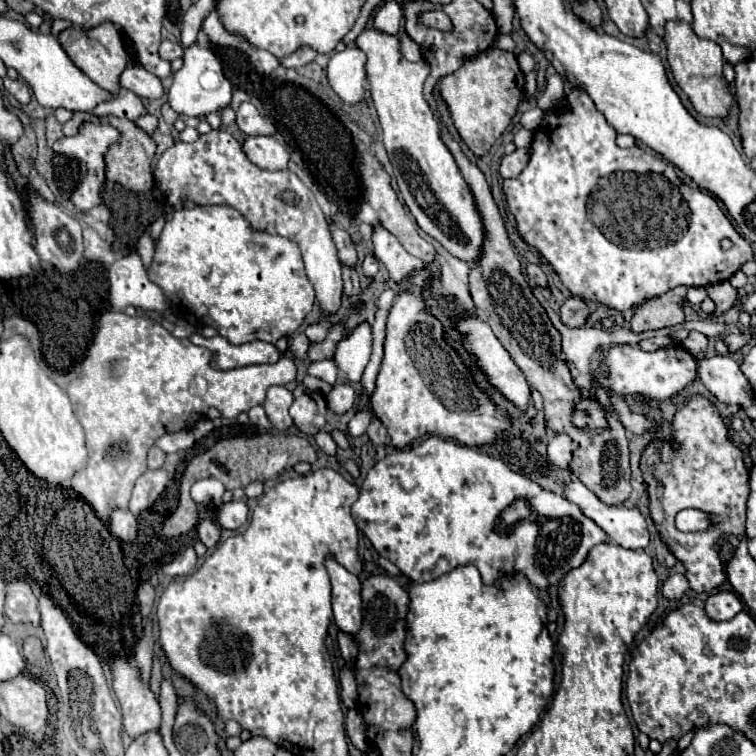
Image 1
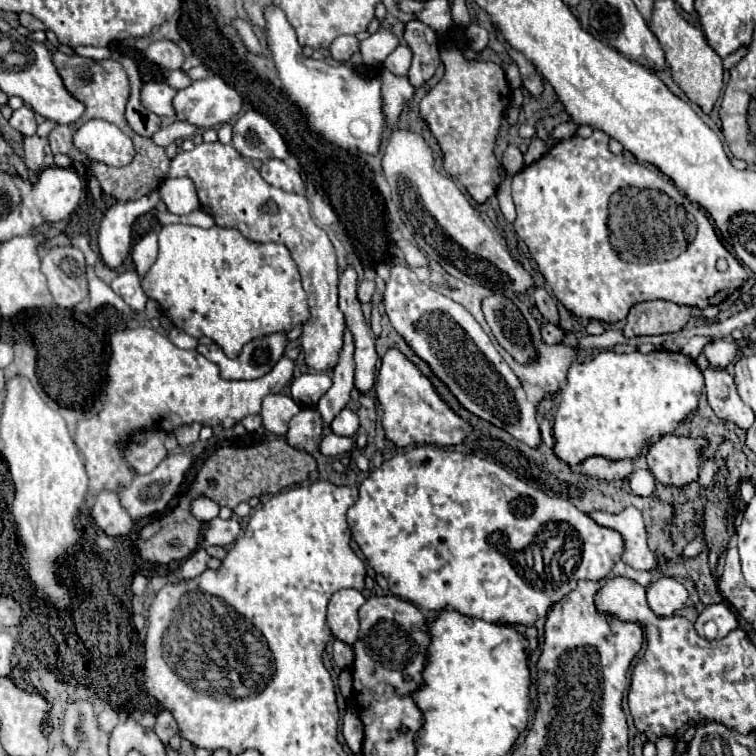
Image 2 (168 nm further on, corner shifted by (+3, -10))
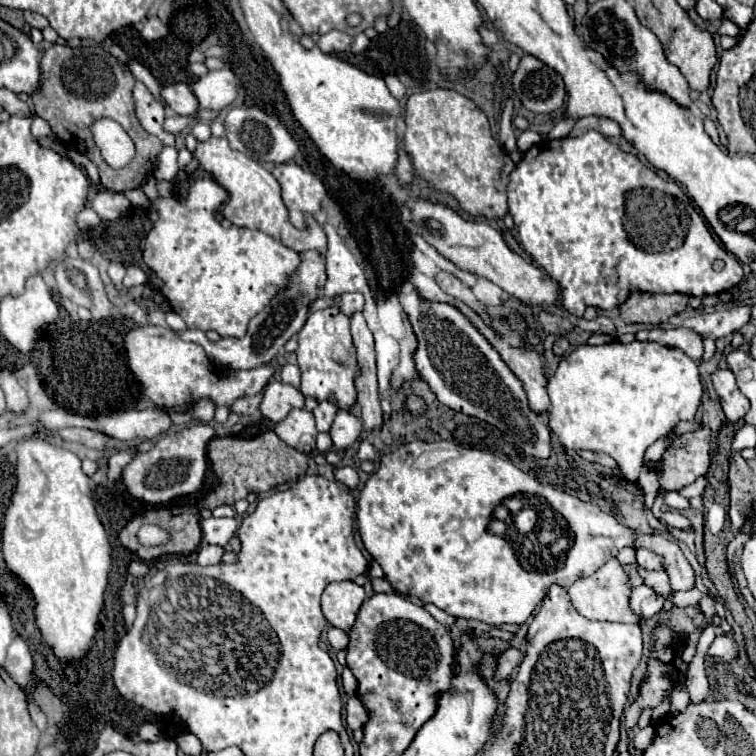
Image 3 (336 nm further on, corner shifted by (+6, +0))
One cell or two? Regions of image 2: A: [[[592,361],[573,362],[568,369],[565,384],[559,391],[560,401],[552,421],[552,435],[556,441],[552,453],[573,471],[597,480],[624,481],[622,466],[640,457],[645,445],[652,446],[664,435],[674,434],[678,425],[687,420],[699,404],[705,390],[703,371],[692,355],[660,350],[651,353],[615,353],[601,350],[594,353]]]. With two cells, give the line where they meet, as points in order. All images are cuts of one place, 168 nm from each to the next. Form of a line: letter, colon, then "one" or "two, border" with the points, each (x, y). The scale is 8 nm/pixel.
A: two, border (627, 461), (624, 459), (611, 460), (595, 455), (586, 458), (578, 466), (578, 470)

